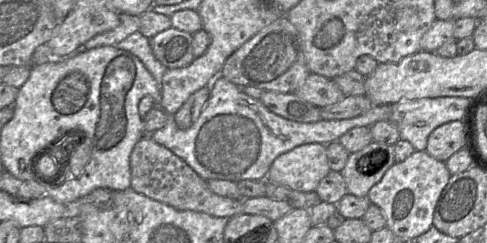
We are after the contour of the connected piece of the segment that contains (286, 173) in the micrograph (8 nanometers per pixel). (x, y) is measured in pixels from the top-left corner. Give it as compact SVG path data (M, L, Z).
M308 143L279 155L271 164L266 179L260 181L312 192L330 171L326 145Z

